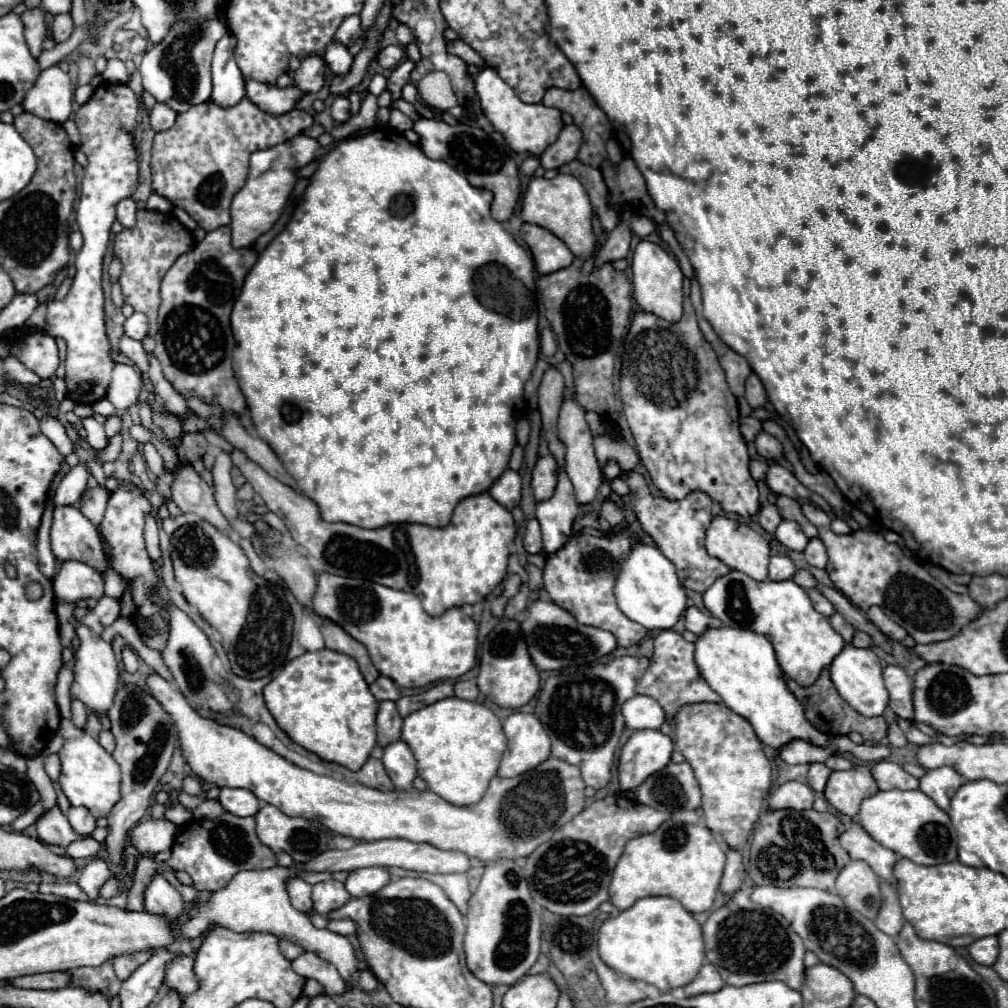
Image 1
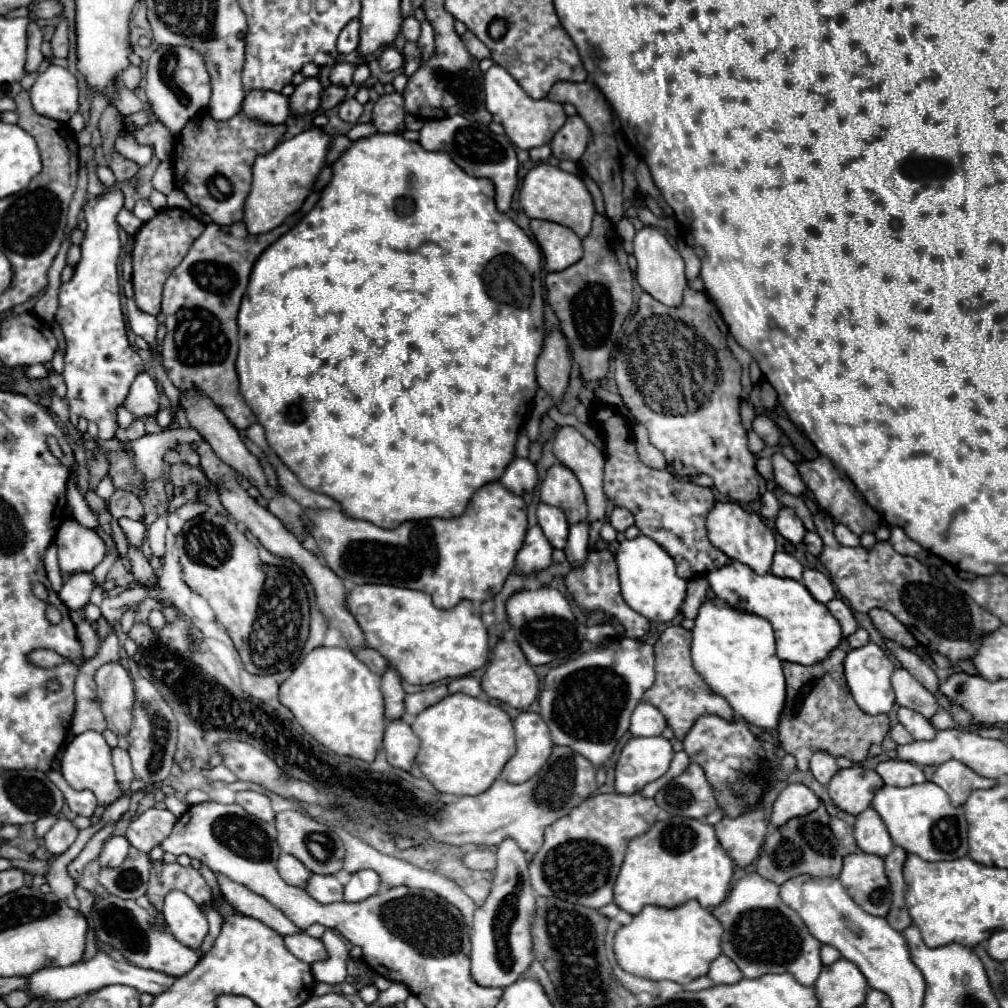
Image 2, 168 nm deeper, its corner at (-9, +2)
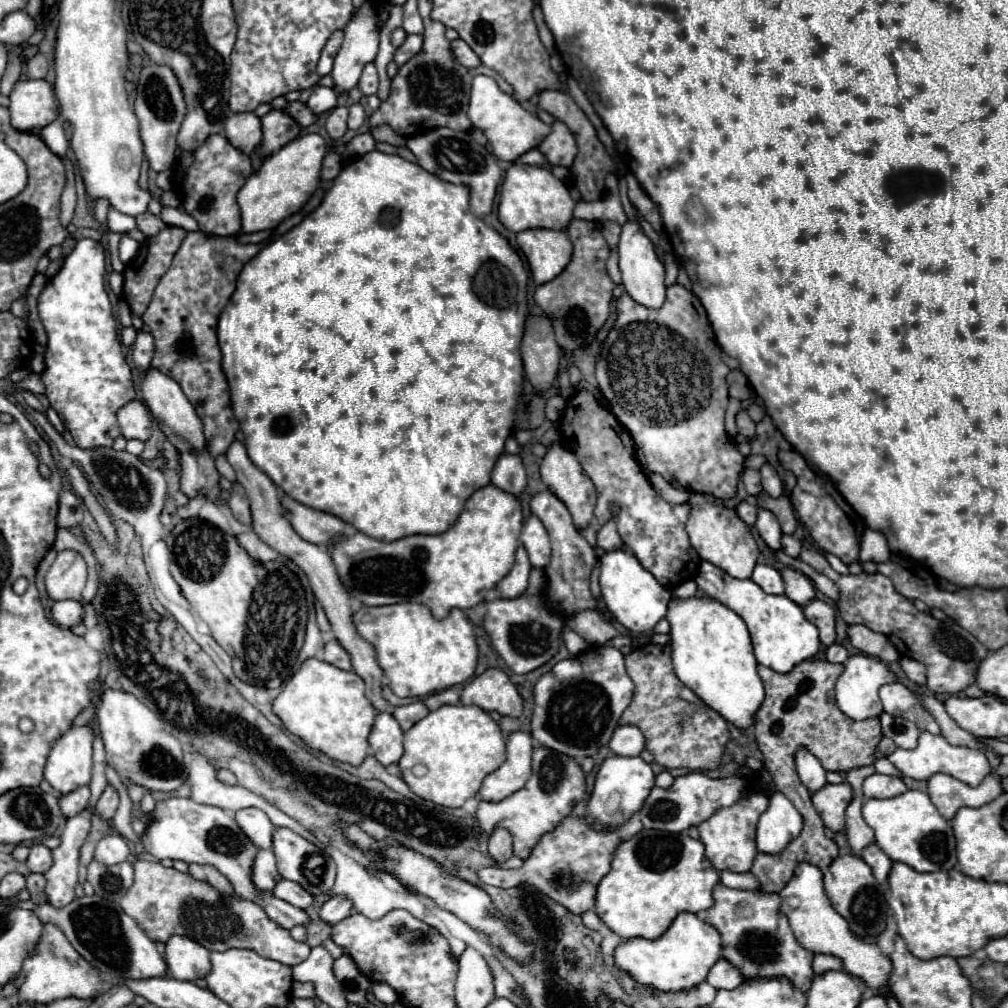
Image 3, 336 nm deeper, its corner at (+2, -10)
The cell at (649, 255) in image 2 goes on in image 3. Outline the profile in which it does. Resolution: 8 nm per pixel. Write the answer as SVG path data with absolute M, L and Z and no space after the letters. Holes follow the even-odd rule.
M626 220L620 234L618 244L618 258L620 258L620 272L622 284L626 292L646 308L660 308L666 300L666 286L664 286L664 264L656 256L656 248L652 240L642 232L636 220Z

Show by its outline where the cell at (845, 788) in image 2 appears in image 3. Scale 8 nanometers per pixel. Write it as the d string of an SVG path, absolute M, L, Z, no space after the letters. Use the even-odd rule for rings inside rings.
M842 782L842 784L826 784L818 792L812 794L812 804L816 812L820 814L822 822L826 828L832 832L842 832L844 830L844 810L852 800L852 788Z

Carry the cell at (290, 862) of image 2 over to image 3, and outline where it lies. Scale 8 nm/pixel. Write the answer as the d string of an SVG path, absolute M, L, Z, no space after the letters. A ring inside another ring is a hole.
M260 850L254 858L252 864L252 882L260 888L260 890L272 890L276 880L280 880L278 870L276 870L276 858L272 850Z

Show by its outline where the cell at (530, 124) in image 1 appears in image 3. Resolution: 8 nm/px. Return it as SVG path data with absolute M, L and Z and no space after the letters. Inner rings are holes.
M474 76L472 80L472 90L470 90L470 108L468 108L468 118L472 120L472 126L482 130L494 150L494 154L500 160L514 162L522 154L526 154L532 148L538 148L538 144L550 134L550 126L544 124L536 114L530 114L516 102L512 96L504 94L494 78L490 76Z

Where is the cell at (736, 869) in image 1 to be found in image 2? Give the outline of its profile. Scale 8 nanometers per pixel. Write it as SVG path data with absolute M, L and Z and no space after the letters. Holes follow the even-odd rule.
M755 808L739 818L721 818L715 824L715 832L723 850L735 860L737 868L745 870L757 858L769 828L763 808Z

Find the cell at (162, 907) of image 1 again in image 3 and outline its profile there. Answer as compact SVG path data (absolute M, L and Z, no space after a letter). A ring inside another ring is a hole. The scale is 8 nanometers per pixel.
M172 936L166 944L166 964L168 972L176 980L196 982L206 978L212 970L210 950L202 948L198 942L186 936Z

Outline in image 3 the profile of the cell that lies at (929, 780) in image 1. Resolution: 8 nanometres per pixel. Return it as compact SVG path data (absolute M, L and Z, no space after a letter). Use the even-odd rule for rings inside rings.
M934 774L928 780L928 796L930 800L934 800L934 806L938 808L938 812L946 816L946 820L952 820L958 808L964 808L964 806L980 808L982 804L988 804L1000 794L1002 794L1002 784L994 774L986 776L986 780L976 788L948 774Z

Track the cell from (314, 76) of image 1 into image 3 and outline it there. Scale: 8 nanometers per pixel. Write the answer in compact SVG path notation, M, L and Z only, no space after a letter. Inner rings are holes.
M270 110L260 120L262 120L262 142L258 146L260 158L278 152L278 148L286 146L300 134L300 126L284 110Z

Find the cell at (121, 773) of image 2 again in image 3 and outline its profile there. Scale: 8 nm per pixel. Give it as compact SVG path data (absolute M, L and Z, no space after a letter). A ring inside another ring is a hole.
M108 784L94 810L96 810L96 814L98 814L102 820L110 820L110 818L114 816L116 808L118 808L118 792Z

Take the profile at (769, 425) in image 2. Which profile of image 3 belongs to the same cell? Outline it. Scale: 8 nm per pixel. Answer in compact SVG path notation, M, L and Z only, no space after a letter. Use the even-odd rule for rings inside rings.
M740 410L740 412L736 414L736 426L738 426L738 432L740 432L740 434L744 434L744 436L748 436L748 438L754 436L756 424L752 422L752 418L748 416L746 410Z

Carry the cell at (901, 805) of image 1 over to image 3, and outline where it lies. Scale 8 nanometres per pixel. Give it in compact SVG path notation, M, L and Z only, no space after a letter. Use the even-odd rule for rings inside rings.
M906 790L886 800L866 800L862 808L866 824L874 830L876 844L894 860L912 866L918 872L938 872L956 866L956 844L950 822L946 822L930 796L920 790Z

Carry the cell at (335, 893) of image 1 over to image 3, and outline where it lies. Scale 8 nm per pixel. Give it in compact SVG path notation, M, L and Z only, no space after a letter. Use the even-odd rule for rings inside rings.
M280 878L276 882L276 886L272 888L272 894L276 898L280 898L280 900L292 904L292 906L296 906L296 908L306 908L314 900L314 896L308 894L300 884L294 884L294 882L284 880L284 878Z

